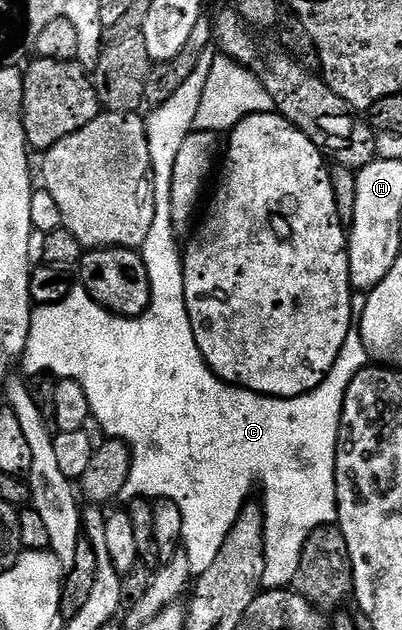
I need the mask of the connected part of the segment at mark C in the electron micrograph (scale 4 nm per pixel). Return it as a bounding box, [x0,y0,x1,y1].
[22,51,370,590]

